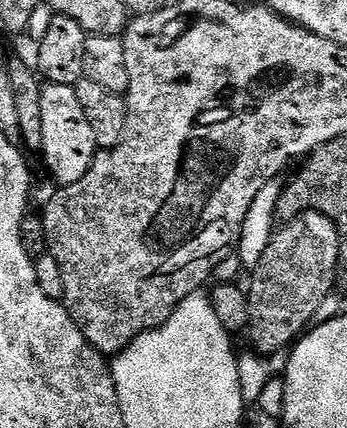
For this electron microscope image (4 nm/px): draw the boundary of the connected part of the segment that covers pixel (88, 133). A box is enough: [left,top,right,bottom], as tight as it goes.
[41,82,100,187]

